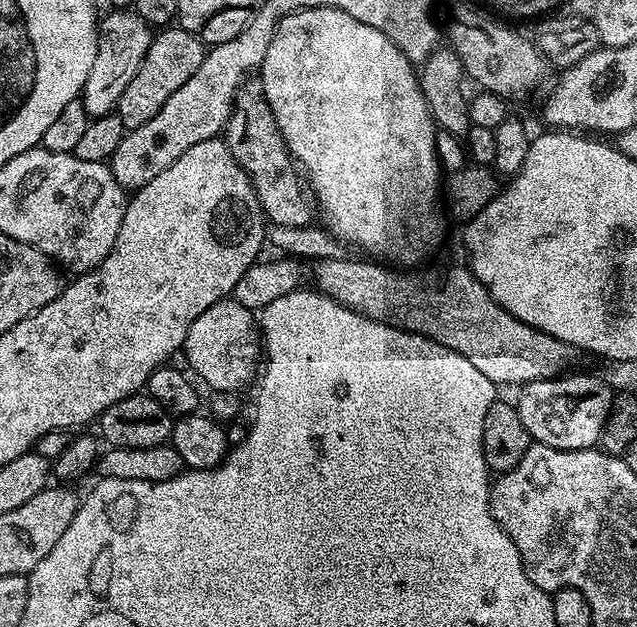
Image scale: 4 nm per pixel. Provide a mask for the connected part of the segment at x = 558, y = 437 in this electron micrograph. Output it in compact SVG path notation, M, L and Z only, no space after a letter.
M566 373L557 379L537 379L517 388L516 406L531 440L552 449L588 451L598 443L614 404L615 392L594 375Z

